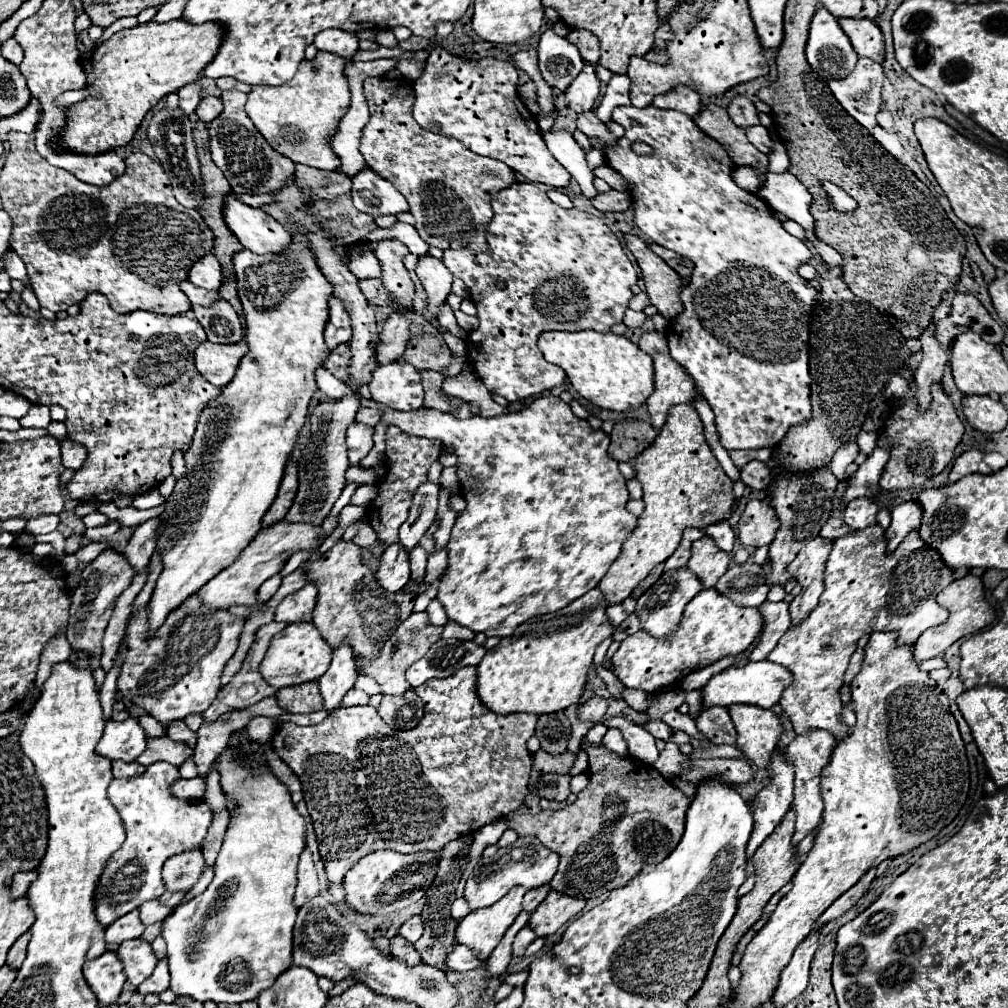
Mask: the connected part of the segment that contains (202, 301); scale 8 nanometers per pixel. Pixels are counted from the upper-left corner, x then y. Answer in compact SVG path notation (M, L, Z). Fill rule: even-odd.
M183 281L179 287L181 287L181 291L189 297L189 301L191 301L193 305L209 307L209 305L213 305L213 303L219 299L219 293L217 293L217 291L207 291L207 289L195 287L191 281Z

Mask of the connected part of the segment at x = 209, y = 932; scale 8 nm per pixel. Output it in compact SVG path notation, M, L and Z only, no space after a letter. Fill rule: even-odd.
M227 751L217 757L221 787L235 797L241 809L227 827L221 851L215 861L215 877L211 885L201 895L179 905L163 921L161 935L169 953L171 989L175 995L189 995L201 1003L243 1003L257 999L261 991L269 989L275 979L293 965L293 925L297 917L293 893L297 885L295 873L299 853L305 847L305 821L295 809L287 787L279 783L265 767L261 751L255 751L255 761L261 767L249 771L237 763L231 763L231 755L227 755Z

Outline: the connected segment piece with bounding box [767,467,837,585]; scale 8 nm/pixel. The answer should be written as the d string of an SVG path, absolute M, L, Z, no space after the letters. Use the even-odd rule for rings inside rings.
M829 467L825 469L817 469L809 475L785 475L785 473L777 473L775 481L769 485L769 497L771 497L771 507L775 509L781 527L777 529L777 535L773 539L773 543L769 545L769 559L773 563L773 571L767 577L767 583L787 583L789 581L789 573L787 573L787 565L795 559L795 555L799 553L801 547L787 547L787 543L791 541L811 541L819 535L821 527L825 525L825 521L831 515L831 497L833 491L837 487L837 479L831 475Z

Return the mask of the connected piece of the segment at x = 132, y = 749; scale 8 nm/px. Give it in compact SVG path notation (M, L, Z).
M137 717L125 721L107 721L105 733L97 745L99 755L117 761L135 761L147 749L147 735Z

